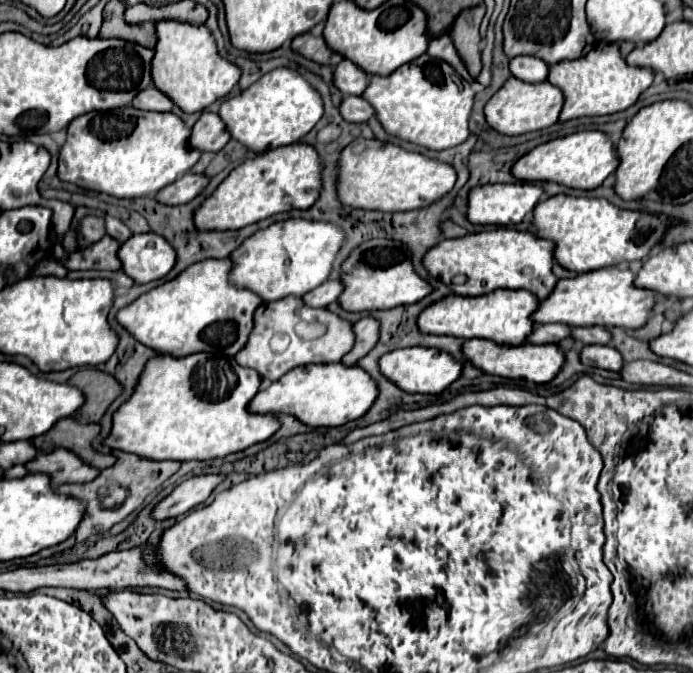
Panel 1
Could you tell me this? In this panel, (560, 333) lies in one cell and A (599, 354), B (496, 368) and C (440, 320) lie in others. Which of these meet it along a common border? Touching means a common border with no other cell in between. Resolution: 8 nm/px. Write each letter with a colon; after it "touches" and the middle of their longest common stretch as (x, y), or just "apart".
A: apart
B: touches (540, 344)
C: touches (530, 333)

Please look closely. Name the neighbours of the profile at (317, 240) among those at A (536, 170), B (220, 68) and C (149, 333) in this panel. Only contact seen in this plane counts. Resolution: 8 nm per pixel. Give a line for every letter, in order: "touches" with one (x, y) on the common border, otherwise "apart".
A: apart
B: apart
C: touches (240, 287)

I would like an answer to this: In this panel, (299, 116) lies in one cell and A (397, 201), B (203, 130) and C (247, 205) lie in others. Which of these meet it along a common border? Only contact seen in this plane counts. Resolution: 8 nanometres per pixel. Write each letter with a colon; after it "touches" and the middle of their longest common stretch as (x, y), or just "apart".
A: apart
B: touches (224, 124)
C: touches (278, 147)

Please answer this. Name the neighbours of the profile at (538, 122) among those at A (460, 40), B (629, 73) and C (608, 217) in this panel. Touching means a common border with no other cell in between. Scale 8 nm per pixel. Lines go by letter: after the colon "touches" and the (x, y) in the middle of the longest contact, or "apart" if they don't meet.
A: apart
B: touches (561, 93)
C: apart

